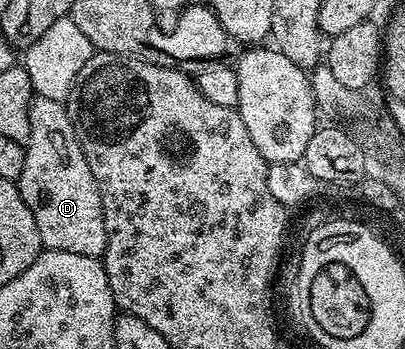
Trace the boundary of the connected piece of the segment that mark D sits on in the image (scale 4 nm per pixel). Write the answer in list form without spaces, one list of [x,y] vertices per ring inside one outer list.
[[[35,97],[30,106],[30,119],[32,136],[24,144],[24,172],[20,172],[16,181],[24,204],[28,204],[36,220],[43,247],[101,259],[106,252],[106,233],[100,188],[76,140],[65,105],[56,100]]]

